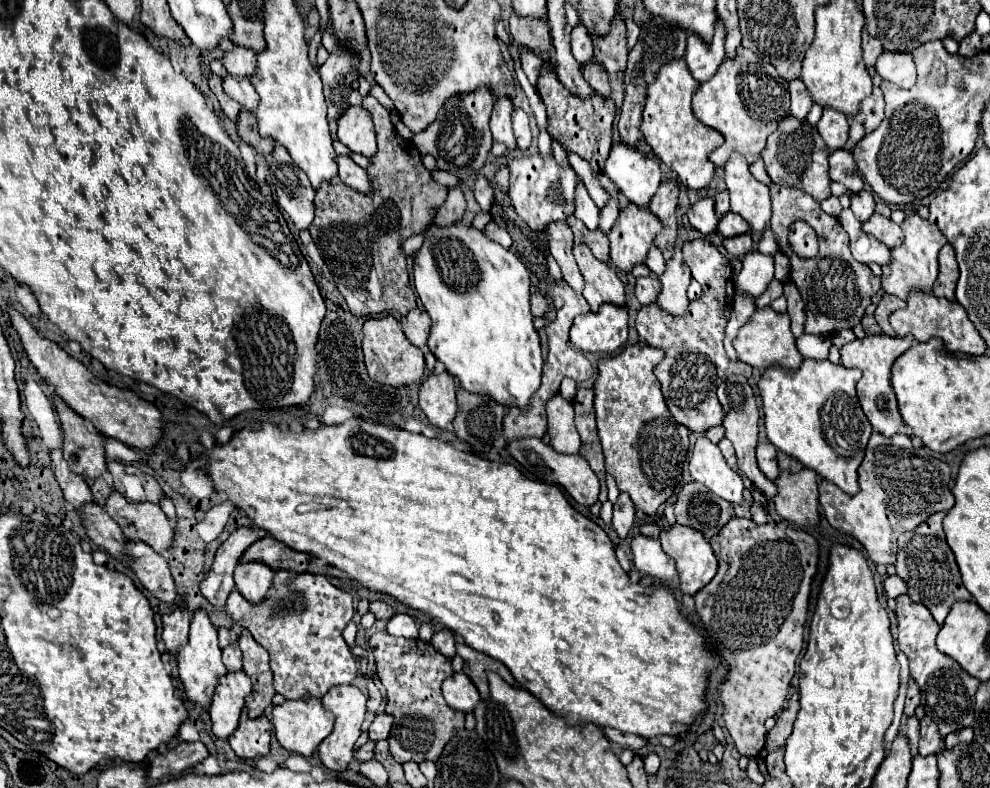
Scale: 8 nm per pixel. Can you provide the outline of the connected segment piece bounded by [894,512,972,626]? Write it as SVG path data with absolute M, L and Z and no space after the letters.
M936 512L926 522L922 522L918 528L904 532L898 540L898 554L896 554L896 564L894 564L896 574L904 580L908 588L908 596L914 602L924 604L940 626L944 624L954 602L972 600L972 596L966 592L962 584L960 570L954 560L954 552L950 550L946 542L946 534L942 528L944 516L946 516L944 512Z

